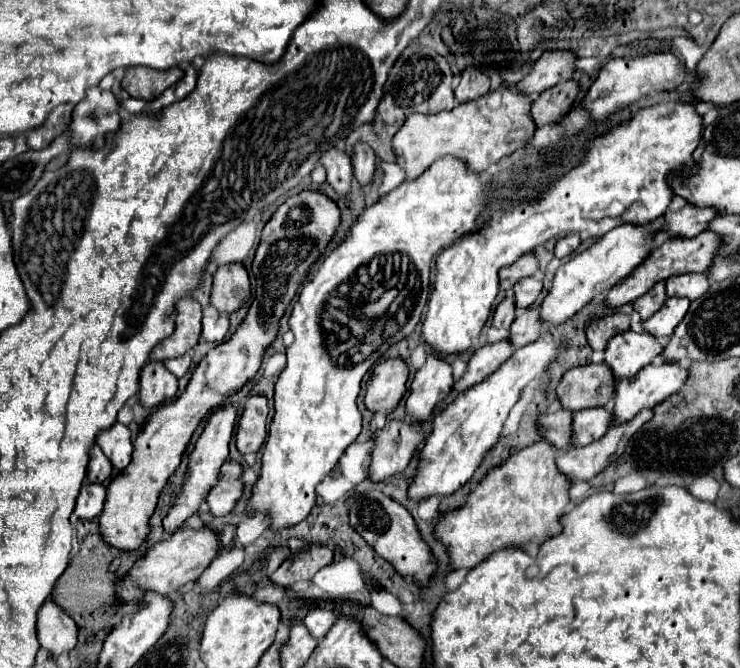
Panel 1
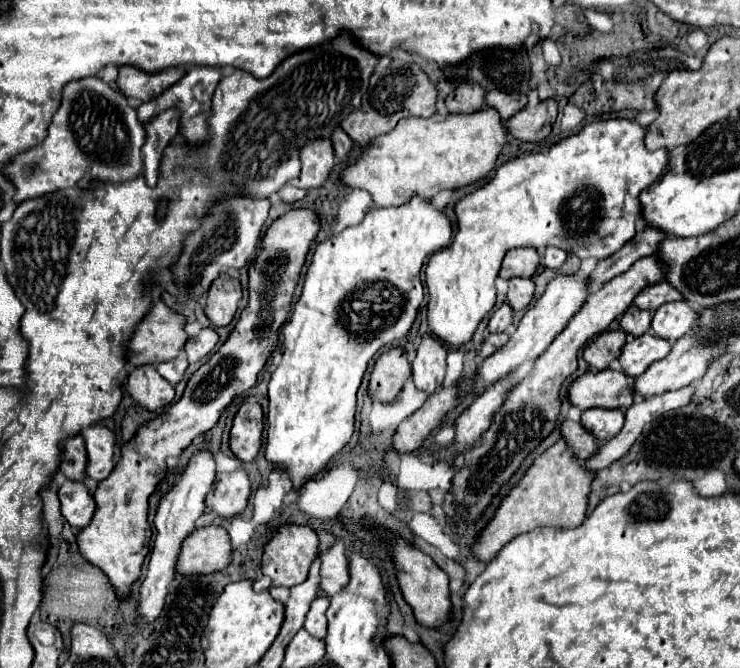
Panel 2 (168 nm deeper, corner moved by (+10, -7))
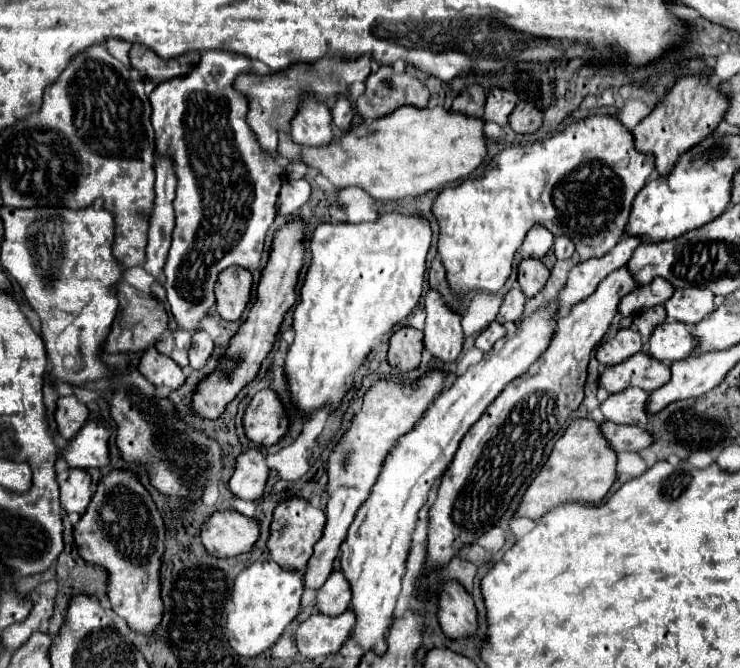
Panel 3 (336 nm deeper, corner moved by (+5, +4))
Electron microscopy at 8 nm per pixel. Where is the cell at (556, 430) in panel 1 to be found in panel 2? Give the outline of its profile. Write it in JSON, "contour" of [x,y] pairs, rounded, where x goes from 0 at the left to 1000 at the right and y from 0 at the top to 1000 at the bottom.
{"contour":[[[761,629],[758,632],[758,656],[764,659],[764,665],[769,668],[769,674],[774,677],[774,683],[782,692],[788,692],[791,686],[796,686],[807,677],[804,656],[782,632]]]}

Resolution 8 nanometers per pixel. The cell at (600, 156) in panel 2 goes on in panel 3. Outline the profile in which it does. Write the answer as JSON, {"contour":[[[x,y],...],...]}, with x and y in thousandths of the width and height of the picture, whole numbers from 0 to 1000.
{"contour":[[[800,172],[792,181],[768,187],[759,199],[751,199],[735,211],[681,223],[662,241],[651,265],[603,280],[584,304],[584,319],[595,340],[592,379],[597,382],[611,436],[616,442],[630,442],[641,433],[670,439],[689,415],[695,382],[703,373],[714,343],[724,334],[738,337],[738,343],[749,352],[776,358],[784,391],[819,382],[838,361],[841,343],[846,340],[846,325],[851,322],[854,298],[870,280],[873,265],[881,256],[881,232],[859,226],[851,196],[846,196],[843,187],[827,172]]]}

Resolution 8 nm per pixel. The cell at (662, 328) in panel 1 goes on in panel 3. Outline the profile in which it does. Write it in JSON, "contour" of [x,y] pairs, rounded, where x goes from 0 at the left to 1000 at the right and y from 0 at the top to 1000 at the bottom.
{"contour":[[[932,430],[932,433],[914,433],[911,442],[897,454],[903,478],[941,487],[954,472],[965,466],[965,439],[959,433]]]}

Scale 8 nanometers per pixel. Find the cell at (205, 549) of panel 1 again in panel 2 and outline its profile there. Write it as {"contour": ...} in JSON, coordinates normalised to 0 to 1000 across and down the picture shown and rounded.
{"contour":[[[299,787],[264,790],[245,814],[236,856],[245,862],[288,859],[312,841],[309,799]]]}

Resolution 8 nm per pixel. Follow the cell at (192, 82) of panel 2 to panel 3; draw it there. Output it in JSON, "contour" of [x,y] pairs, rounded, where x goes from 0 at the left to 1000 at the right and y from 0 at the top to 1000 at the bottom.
{"contour":[[[281,76],[273,82],[268,100],[251,115],[222,121],[203,139],[205,187],[211,193],[211,229],[232,238],[241,268],[235,298],[238,340],[222,400],[222,433],[238,484],[251,496],[268,496],[270,481],[292,457],[289,427],[300,403],[311,397],[346,397],[351,391],[359,349],[373,325],[370,304],[384,268],[384,250],[351,220],[343,196],[332,184],[335,145],[316,133],[322,109],[343,109],[343,100],[332,82]]]}

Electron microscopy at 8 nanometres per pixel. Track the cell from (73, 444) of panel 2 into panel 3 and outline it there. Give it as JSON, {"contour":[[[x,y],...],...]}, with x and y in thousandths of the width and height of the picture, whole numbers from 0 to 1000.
{"contour":[[[100,591],[78,594],[73,630],[78,636],[78,648],[92,660],[119,630],[119,609],[114,603],[108,603]]]}

